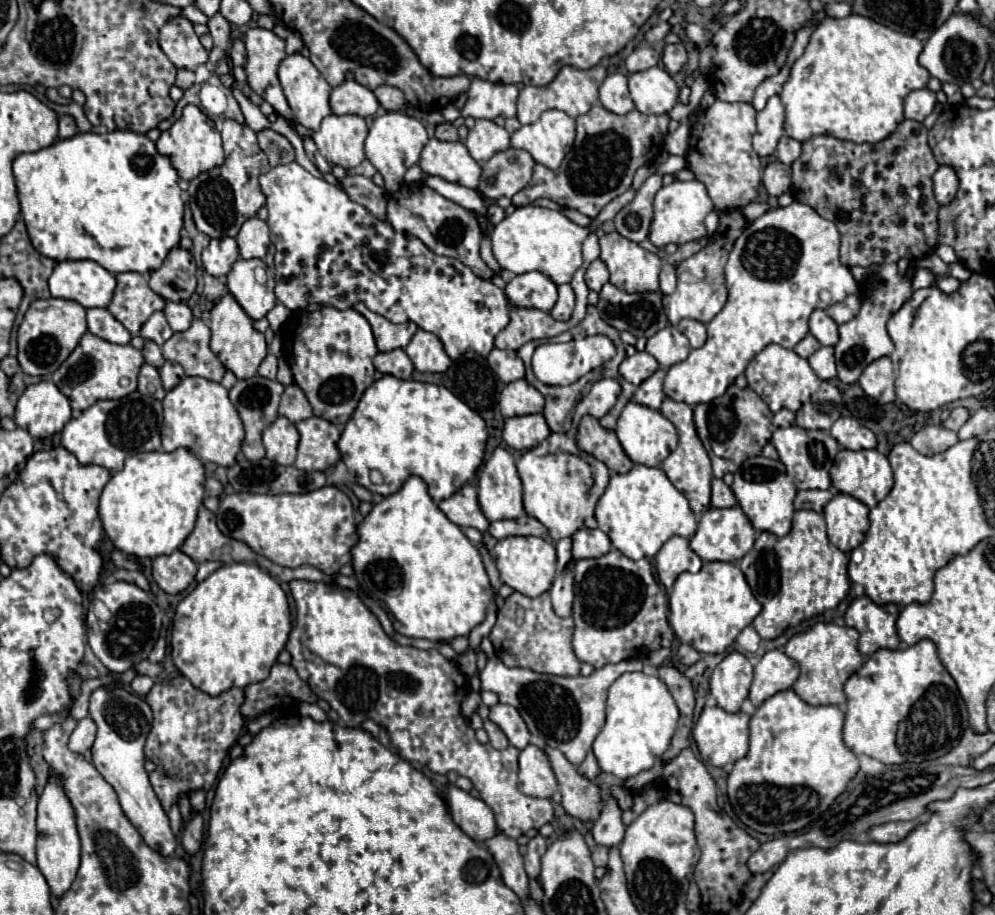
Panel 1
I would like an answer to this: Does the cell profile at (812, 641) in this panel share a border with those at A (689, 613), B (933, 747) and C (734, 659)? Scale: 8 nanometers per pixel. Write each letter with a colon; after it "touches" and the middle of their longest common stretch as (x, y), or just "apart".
A: apart
B: touches (850, 676)
C: apart

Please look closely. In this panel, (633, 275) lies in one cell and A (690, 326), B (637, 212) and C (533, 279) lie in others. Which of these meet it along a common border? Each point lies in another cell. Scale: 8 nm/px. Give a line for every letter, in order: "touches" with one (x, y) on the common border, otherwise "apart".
A: apart
B: touches (625, 236)
C: apart

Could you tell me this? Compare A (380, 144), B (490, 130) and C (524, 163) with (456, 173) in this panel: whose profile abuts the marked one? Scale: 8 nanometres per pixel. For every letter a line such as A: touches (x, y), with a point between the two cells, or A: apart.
A: touches (422, 149)
B: touches (470, 154)
C: touches (479, 177)

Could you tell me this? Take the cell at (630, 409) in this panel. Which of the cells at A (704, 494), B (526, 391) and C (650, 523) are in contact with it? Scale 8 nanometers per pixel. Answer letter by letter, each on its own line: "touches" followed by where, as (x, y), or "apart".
A: touches (676, 432)
B: apart
C: touches (646, 465)

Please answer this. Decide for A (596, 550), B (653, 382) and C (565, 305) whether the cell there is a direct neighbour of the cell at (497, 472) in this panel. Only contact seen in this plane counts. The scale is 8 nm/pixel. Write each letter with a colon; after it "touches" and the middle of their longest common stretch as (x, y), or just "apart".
A: apart
B: apart
C: apart

